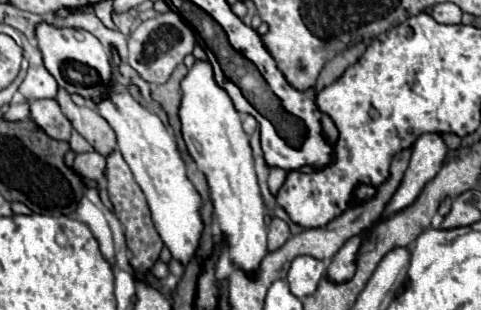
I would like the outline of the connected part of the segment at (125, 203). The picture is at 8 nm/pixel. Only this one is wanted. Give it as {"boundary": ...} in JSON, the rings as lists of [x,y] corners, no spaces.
{"boundary":[[[114,150],[108,158],[106,158],[108,166],[106,166],[106,180],[108,180],[108,196],[110,196],[110,202],[114,204],[114,214],[116,218],[122,222],[124,230],[126,230],[126,242],[128,242],[128,248],[132,250],[132,268],[136,270],[136,274],[140,278],[144,278],[144,272],[152,268],[152,264],[158,260],[158,254],[164,246],[164,242],[160,240],[154,224],[152,224],[152,218],[150,218],[150,210],[148,210],[148,204],[146,204],[146,198],[140,190],[140,186],[136,184],[128,164],[124,162],[120,150]]]}

